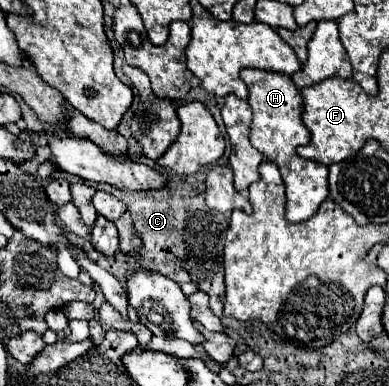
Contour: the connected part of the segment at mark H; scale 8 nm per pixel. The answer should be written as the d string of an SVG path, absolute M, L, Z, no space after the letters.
M243 70L241 80L249 88L249 106L253 110L253 124L251 124L251 144L259 148L259 152L275 162L281 170L285 188L287 188L287 208L285 218L287 222L303 222L311 218L321 202L327 198L327 166L319 162L305 160L297 154L297 146L309 142L309 132L301 122L301 96L299 90L293 86L291 78L285 74L265 72L265 70Z

